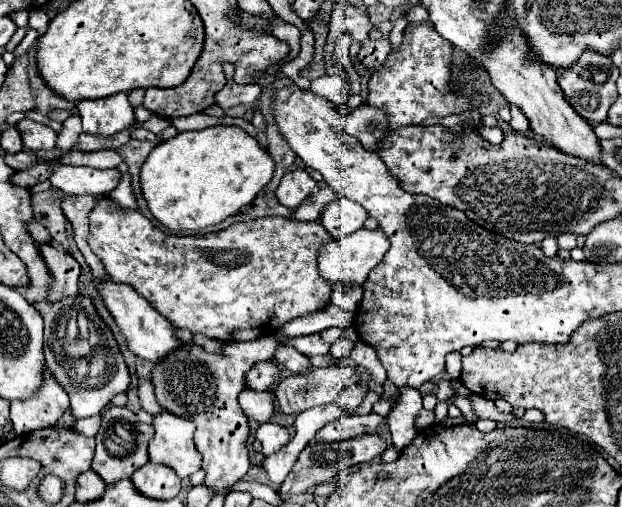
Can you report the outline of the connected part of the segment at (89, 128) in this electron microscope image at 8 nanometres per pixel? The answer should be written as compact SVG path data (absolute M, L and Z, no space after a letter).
M112 94L100 100L80 100L76 104L84 132L96 136L114 136L134 122L128 94Z

